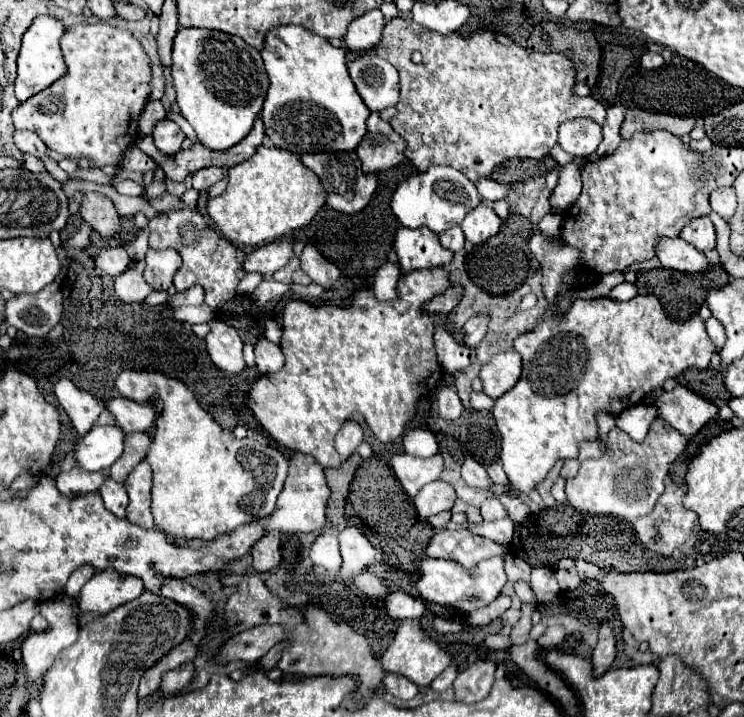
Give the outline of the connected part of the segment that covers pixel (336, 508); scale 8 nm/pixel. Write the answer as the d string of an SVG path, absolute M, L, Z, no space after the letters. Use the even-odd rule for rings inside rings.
M354 453L346 461L342 461L340 467L326 469L326 481L328 481L328 487L332 491L330 501L328 501L328 507L332 509L330 519L336 523L342 523L342 527L344 527L344 497L348 497L350 483L352 483L356 469L360 467L362 461L364 459L358 453Z

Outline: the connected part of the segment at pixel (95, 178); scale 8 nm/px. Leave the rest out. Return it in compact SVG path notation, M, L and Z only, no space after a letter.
M93 168L93 169L77 169L77 172L75 175L71 176L75 179L81 179L90 181L99 185L106 185L112 183L112 177L106 175L103 173L103 171L99 168Z

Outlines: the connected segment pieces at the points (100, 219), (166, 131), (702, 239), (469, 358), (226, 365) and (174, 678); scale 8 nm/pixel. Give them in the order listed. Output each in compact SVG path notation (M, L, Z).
M86 193L80 203L82 219L102 237L110 239L120 233L120 215L114 203L100 193Z
M162 119L162 121L154 127L152 137L154 137L156 147L158 147L160 151L168 153L168 155L178 153L178 151L180 151L180 145L182 145L182 141L184 141L182 129L180 129L174 121L170 121L170 119Z
M698 217L692 219L680 233L680 237L684 241L688 241L690 245L694 245L700 251L708 251L716 247L716 233L714 233L714 225L710 221L710 217Z
M436 325L434 345L436 345L438 361L440 361L440 365L442 365L448 373L464 371L464 369L476 359L474 349L468 349L468 347L458 345L456 339L450 335L450 331L444 329L442 325Z
M218 319L208 321L210 325L210 333L206 337L206 347L208 347L208 355L214 361L214 365L230 375L238 375L246 369L246 361L244 361L244 341L240 339L238 331Z
M186 663L186 665L182 665L180 669L174 669L174 671L164 673L158 691L160 691L164 697L172 697L172 695L180 693L182 689L186 689L192 679L194 679L194 665L192 665L192 663Z

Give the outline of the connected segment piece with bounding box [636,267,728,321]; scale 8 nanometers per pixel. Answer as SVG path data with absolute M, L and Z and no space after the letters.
M714 267L712 271L708 271L706 275L700 277L690 277L690 275L682 275L678 271L668 271L668 269L652 269L652 271L640 271L638 279L636 279L636 287L640 295L656 295L666 311L666 315L670 319L678 319L678 321L688 321L688 317L694 317L700 309L700 305L704 303L708 291L714 287L724 287L728 283L728 273L720 267Z

